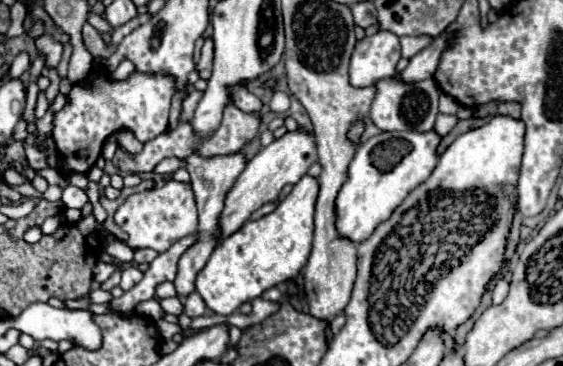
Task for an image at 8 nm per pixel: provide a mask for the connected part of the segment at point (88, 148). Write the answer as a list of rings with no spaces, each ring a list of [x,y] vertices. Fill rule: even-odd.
[[[100,67],[92,69],[86,77],[86,85],[74,83],[66,95],[64,109],[54,113],[52,133],[56,151],[62,157],[62,175],[88,173],[100,159],[104,141],[116,131],[130,131],[142,143],[158,137],[168,129],[170,101],[174,95],[174,77],[162,73],[138,73],[134,71],[128,79],[110,79]]]

